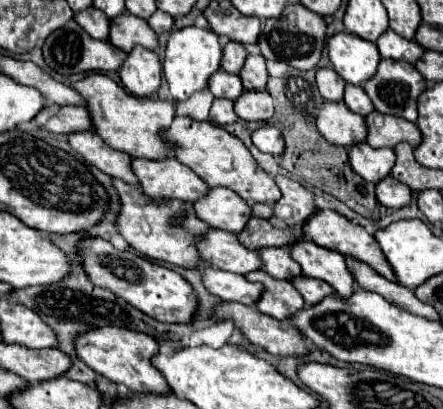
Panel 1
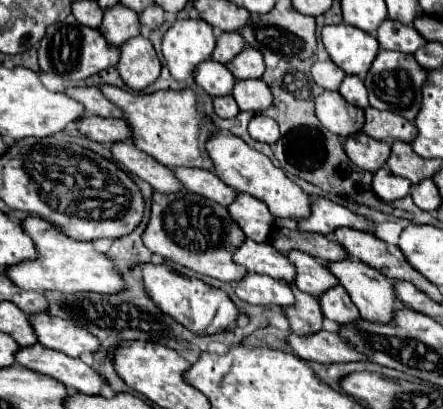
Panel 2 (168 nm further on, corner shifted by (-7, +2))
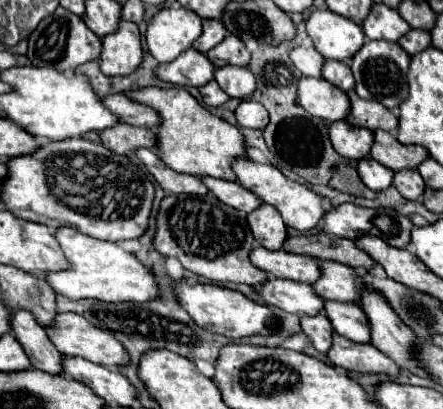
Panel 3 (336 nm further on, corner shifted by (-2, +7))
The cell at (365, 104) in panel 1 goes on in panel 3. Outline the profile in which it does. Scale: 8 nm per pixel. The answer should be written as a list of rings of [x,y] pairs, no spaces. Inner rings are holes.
[[[325,60],[323,62],[323,68],[321,68],[321,76],[335,84],[337,88],[341,90],[351,90],[355,86],[355,80],[353,80],[353,74],[351,74],[351,68],[345,64],[345,62],[339,62],[339,60]]]

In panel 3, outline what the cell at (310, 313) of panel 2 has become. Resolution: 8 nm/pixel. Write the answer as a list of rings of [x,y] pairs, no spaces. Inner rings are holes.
[[[319,312],[319,316],[301,316],[301,328],[311,338],[317,352],[327,354],[331,348],[333,338],[333,326],[325,312]]]

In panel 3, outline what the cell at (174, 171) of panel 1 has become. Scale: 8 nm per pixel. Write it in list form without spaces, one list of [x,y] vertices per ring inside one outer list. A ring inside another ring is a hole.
[[[203,178],[203,182],[207,184],[209,192],[213,192],[223,204],[229,204],[235,210],[241,210],[245,214],[251,214],[253,210],[257,210],[263,200],[259,196],[255,196],[253,192],[249,192],[247,188],[243,188],[237,182],[229,182],[229,180],[211,180],[211,178]]]

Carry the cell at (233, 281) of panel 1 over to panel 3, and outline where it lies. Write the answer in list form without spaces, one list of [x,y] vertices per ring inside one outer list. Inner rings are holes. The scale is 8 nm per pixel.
[[[267,280],[257,288],[263,296],[265,304],[277,306],[285,312],[293,312],[299,316],[315,316],[323,310],[325,300],[313,290],[311,284],[293,282],[293,280]]]

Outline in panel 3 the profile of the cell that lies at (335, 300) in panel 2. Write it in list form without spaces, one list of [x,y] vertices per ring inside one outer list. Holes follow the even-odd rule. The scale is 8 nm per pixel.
[[[325,302],[325,312],[335,328],[335,332],[347,340],[367,344],[371,342],[371,328],[365,312],[355,304],[335,304]]]

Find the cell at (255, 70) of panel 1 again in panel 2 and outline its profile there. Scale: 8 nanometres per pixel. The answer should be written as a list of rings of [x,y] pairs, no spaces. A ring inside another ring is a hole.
[[[246,47],[244,53],[240,53],[240,57],[236,57],[236,61],[230,61],[226,67],[234,73],[236,79],[262,79],[266,69],[262,53],[252,47]]]

